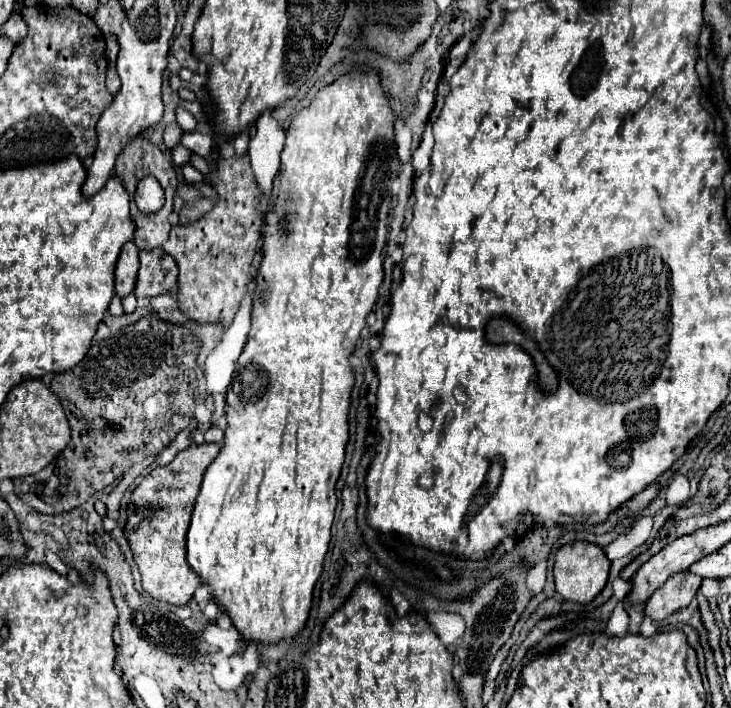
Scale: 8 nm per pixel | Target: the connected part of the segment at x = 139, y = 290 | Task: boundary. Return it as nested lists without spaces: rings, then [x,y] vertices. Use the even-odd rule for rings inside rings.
[[[152,249],[140,253],[140,271],[136,281],[136,297],[168,293],[178,283],[178,267],[172,257],[162,249]]]

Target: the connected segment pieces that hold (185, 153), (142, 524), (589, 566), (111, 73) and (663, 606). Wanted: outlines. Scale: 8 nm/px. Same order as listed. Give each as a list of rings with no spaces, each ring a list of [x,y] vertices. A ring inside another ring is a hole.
[[[174,145],[172,149],[170,149],[170,157],[172,157],[172,161],[176,163],[176,165],[182,165],[182,163],[188,163],[188,159],[190,159],[190,151],[188,149],[184,149],[182,145]]]
[[[192,443],[188,449],[180,451],[172,463],[156,467],[152,473],[148,473],[144,481],[132,491],[124,535],[140,569],[144,591],[158,601],[186,605],[194,591],[202,585],[200,577],[186,563],[186,531],[190,527],[190,515],[200,491],[204,471],[216,459],[218,451],[218,443]],[[134,503],[148,505],[138,505],[134,511]]]
[[[584,541],[566,543],[564,547],[560,547],[560,551],[556,553],[556,559],[554,559],[556,593],[566,601],[590,603],[604,589],[604,585],[608,581],[608,569],[610,569],[610,561],[606,559],[606,555],[600,547],[596,547],[592,543],[584,543]]]
[[[108,65],[108,75],[106,75],[106,85],[108,85],[108,91],[112,95],[116,95],[120,91],[120,77],[116,73],[116,65]]]
[[[676,573],[672,575],[660,589],[654,591],[654,595],[646,601],[644,615],[652,621],[662,621],[670,617],[672,613],[684,609],[692,597],[696,595],[698,587],[702,583],[702,577],[692,573]]]

